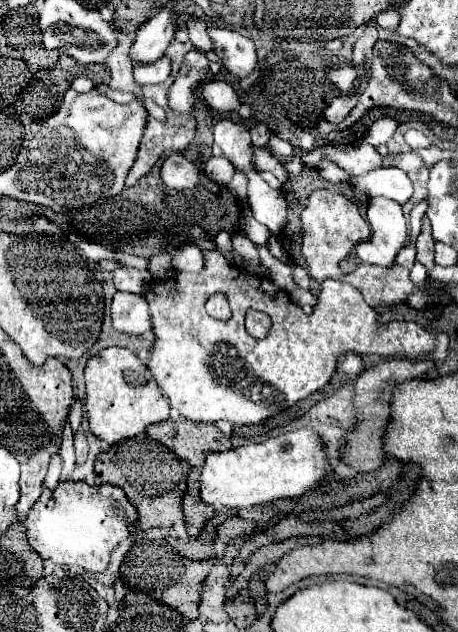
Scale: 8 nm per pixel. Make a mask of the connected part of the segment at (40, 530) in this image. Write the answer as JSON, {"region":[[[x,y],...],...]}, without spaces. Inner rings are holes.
{"region":[[[59,483],[55,493],[47,491],[43,487],[43,495],[39,497],[39,501],[35,503],[35,507],[29,511],[27,519],[25,519],[25,527],[27,527],[27,537],[31,547],[43,557],[53,561],[55,565],[61,567],[81,567],[87,569],[91,573],[103,573],[105,567],[109,567],[111,561],[111,553],[113,549],[129,537],[129,529],[137,523],[139,513],[137,509],[129,503],[127,495],[115,487],[115,485],[87,485],[87,483]],[[49,499],[55,499],[55,505],[49,507]]]}

